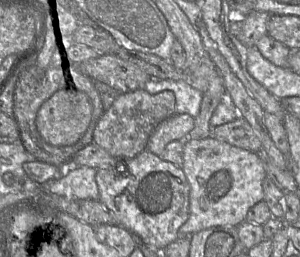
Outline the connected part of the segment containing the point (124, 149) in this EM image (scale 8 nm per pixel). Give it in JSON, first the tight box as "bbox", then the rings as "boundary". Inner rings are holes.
{"bbox":[93,89,175,162],"boundary":[[[145,89],[121,93],[98,120],[93,142],[110,155],[123,162],[132,159],[146,149],[153,130],[175,113],[175,95],[172,91],[150,94]]]}

